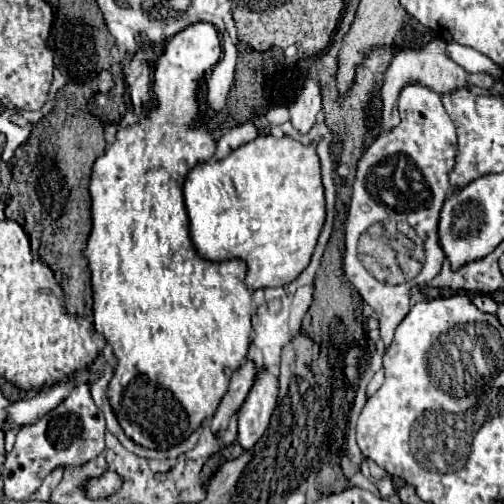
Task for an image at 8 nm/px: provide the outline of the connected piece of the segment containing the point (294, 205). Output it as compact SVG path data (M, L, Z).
M259 136L233 150L223 160L199 162L185 178L183 196L189 214L189 234L197 254L209 262L241 258L247 264L245 286L249 290L275 288L293 282L309 264L325 222L325 196L315 146L303 146L287 136Z

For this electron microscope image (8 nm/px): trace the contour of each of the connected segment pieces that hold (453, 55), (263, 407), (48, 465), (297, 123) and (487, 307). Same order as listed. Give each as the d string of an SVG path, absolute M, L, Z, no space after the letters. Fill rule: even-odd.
M447 42L445 52L447 52L447 56L449 56L453 62L457 62L457 64L459 64L463 70L467 70L467 72L487 72L487 74L491 74L491 76L495 76L495 78L499 78L501 72L503 72L491 58L487 58L487 56L483 56L481 52L475 52L473 48L467 48L467 46L463 46L463 44Z
M259 370L243 408L239 410L237 442L243 450L251 450L267 430L271 414L277 404L277 378L267 370Z
M77 384L71 394L51 412L41 416L35 424L23 426L17 434L13 450L7 454L3 466L5 496L15 502L27 500L43 482L43 478L57 466L87 464L105 448L105 418L91 398L89 384Z
M307 76L303 90L289 106L289 112L291 112L291 124L301 134L307 134L313 128L313 124L317 122L317 114L321 112L321 90L315 80Z
M479 294L479 296L473 298L473 302L475 302L475 306L477 306L479 310L483 310L483 312L487 312L487 314L495 314L495 312L497 312L497 302L495 302L491 296Z

